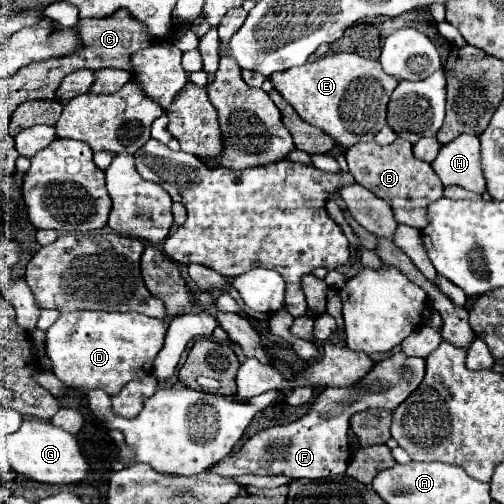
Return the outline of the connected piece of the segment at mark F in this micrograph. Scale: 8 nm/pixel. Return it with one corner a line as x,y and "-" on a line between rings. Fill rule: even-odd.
394,353
392,357
386,357
378,363
374,363
374,367
354,385
350,387
326,387
318,399
312,403
310,411
288,425
276,425
264,431
258,431
254,437
250,437
244,447
240,449
240,453
236,455
228,455
222,463
218,463
214,469
214,473
218,475
226,475
226,477
238,477
238,475
286,475
292,479
326,479
334,476
344,475
346,467
350,461
351,448
348,445
348,427
350,427
350,417
358,411
370,409
370,407
380,407
380,409
396,409
410,393
414,393
420,383
424,379
424,359
422,357
408,357
406,353

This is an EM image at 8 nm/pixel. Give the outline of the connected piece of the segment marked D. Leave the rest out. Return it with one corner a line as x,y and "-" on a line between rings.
72,311
60,315
46,331
46,355
52,361
54,375
70,389
104,389
108,395
118,393
128,381
152,373
152,363
164,345
166,325
142,313
104,313
104,311

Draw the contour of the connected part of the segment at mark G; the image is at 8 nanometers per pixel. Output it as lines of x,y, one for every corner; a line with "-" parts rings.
26,419
22,427
12,435
8,459
16,473
22,473
38,483
52,483
52,485
80,483
84,481
90,469
86,457
80,453
80,445
74,435
70,435
60,427
54,427
50,421
36,421
36,419

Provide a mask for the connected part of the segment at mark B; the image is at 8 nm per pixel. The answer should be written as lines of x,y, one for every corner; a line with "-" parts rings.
396,139
392,145
384,147
374,141
360,141
346,151
346,161
348,161
348,171
354,175
356,183
370,189
378,199
384,199
392,207
392,211
402,211
394,213
400,225
410,225
418,231
422,231
428,225
426,207
442,197
444,185
434,173
430,163
420,161
412,155
410,141

